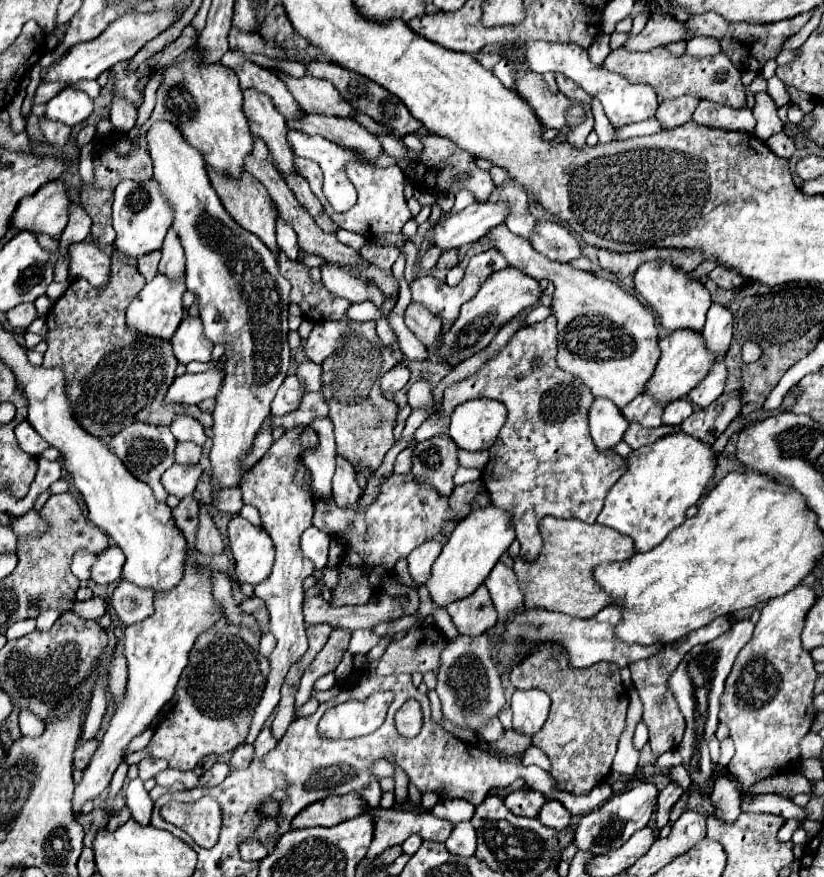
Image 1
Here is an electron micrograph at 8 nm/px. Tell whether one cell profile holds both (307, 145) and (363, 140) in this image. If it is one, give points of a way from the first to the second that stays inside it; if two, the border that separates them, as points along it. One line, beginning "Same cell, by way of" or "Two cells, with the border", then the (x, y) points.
Two cells, with the border (289, 129), (301, 130), (309, 135), (323, 136), (335, 142), (338, 146), (343, 146), (359, 153), (360, 158)

